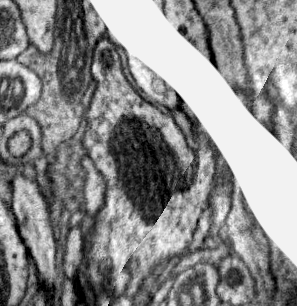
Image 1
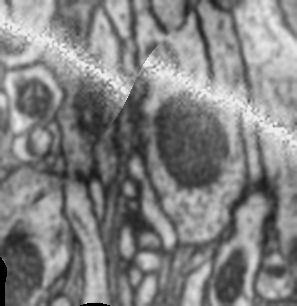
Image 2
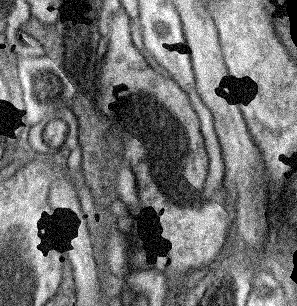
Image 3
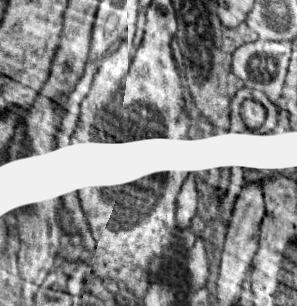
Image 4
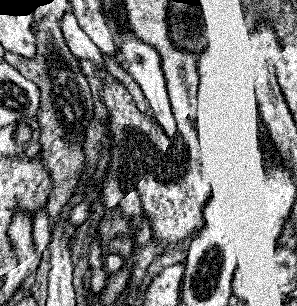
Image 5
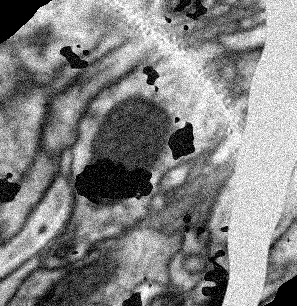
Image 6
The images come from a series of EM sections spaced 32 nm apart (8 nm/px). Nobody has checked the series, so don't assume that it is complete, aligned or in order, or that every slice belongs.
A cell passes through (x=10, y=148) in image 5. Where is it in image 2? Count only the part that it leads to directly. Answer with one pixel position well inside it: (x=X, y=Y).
(x=20, y=148)

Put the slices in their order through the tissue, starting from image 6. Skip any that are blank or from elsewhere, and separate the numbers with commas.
6, 1, 4, 3, 2, 5

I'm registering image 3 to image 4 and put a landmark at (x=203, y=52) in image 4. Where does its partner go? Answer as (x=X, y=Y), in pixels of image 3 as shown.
(x=73, y=50)

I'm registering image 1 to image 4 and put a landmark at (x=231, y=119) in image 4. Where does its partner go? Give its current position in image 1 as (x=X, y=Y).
(x=42, y=146)

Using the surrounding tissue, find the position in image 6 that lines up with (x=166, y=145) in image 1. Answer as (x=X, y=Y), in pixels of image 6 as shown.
(x=94, y=152)

